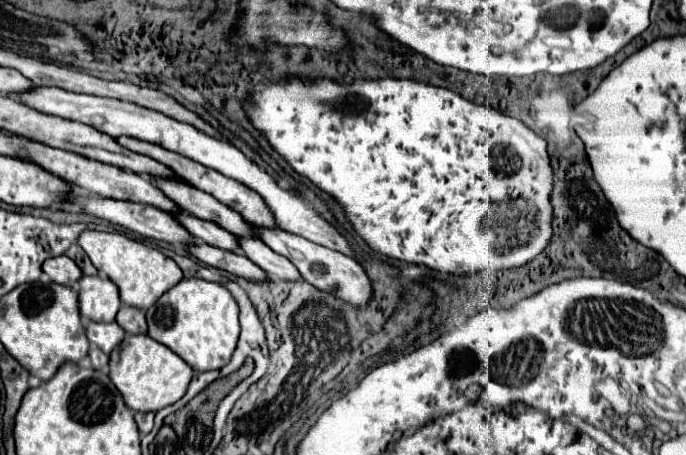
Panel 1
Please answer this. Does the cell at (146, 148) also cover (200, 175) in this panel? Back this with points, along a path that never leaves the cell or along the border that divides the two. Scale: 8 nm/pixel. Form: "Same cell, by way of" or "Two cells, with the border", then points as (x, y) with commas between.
Same cell, by way of (173, 161)

